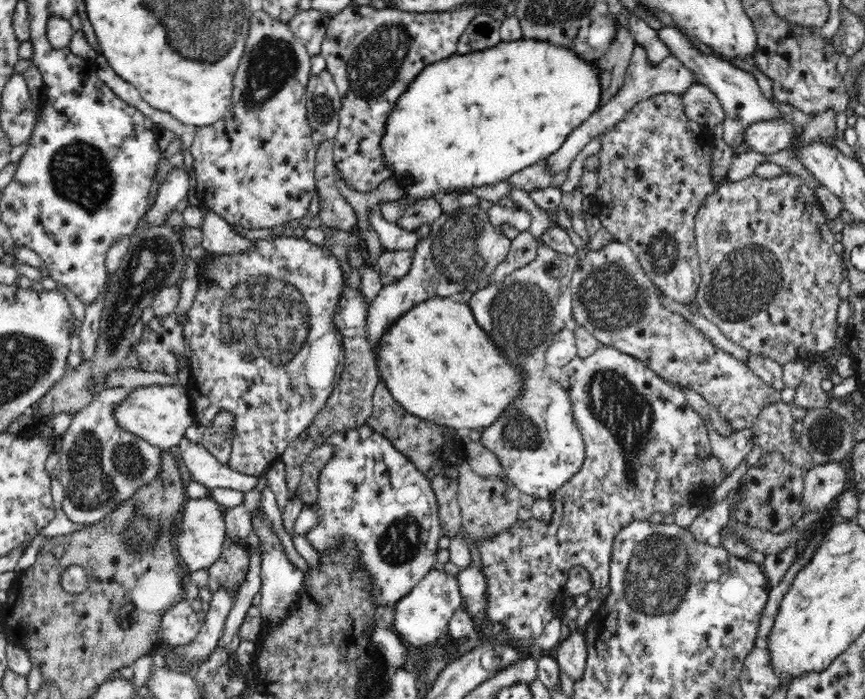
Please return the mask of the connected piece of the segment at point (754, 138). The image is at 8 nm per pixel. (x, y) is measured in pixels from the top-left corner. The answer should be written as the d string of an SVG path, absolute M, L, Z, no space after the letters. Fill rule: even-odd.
M784 115L776 121L763 121L751 124L745 131L743 142L748 151L758 154L774 154L791 144L793 134L798 131L793 118Z

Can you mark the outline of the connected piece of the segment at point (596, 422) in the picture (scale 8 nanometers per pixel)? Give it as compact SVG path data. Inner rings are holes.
M601 345L598 346L598 350L594 351L594 354L587 355L586 358L576 356L576 358L570 360L566 366L562 366L559 381L569 394L573 408L573 417L577 429L584 439L584 449L586 449L584 466L578 470L577 474L574 474L574 476L570 478L569 482L566 482L564 486L560 486L560 489L552 494L552 502L555 505L553 518L549 523L538 520L536 517L524 521L520 520L517 524L512 524L508 530L500 532L500 534L492 535L491 537L486 537L477 544L477 549L480 551L481 556L481 566L488 586L488 620L493 623L499 622L502 625L505 624L506 634L508 634L510 643L516 648L521 648L521 650L526 653L528 653L530 648L534 646L534 643L537 642L546 624L548 624L552 618L558 616L560 607L568 597L567 578L572 567L579 566L585 568L590 573L594 589L602 589L608 586L610 582L609 560L610 557L612 557L613 538L622 528L630 526L630 522L647 520L655 512L662 513L664 516L672 513L675 514L680 506L684 506L684 504L701 507L710 500L716 488L722 484L727 476L725 469L721 466L720 460L714 456L711 450L708 429L704 419L690 406L684 391L662 380L653 370L645 366L641 360L629 354L624 354L621 350L616 350L613 346Z

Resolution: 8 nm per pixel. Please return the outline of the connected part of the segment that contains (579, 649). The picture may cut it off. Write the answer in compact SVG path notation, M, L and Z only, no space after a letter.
M582 632L564 635L556 647L556 656L561 672L566 673L572 680L578 680L586 668L587 646Z

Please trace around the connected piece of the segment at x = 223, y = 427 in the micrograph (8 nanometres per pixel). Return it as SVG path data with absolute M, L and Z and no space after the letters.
M220 411L214 417L214 422L205 427L200 444L204 446L221 463L230 462L234 438L234 415L228 411Z

